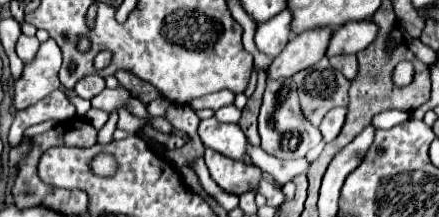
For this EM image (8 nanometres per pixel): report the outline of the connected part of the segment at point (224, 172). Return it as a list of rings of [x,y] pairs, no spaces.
[[[205,149],[205,163],[209,167],[209,173],[213,181],[235,195],[241,195],[245,191],[251,191],[257,187],[257,181],[261,177],[261,169],[255,165],[245,165],[241,161],[227,159],[225,155],[219,155],[217,151]]]

